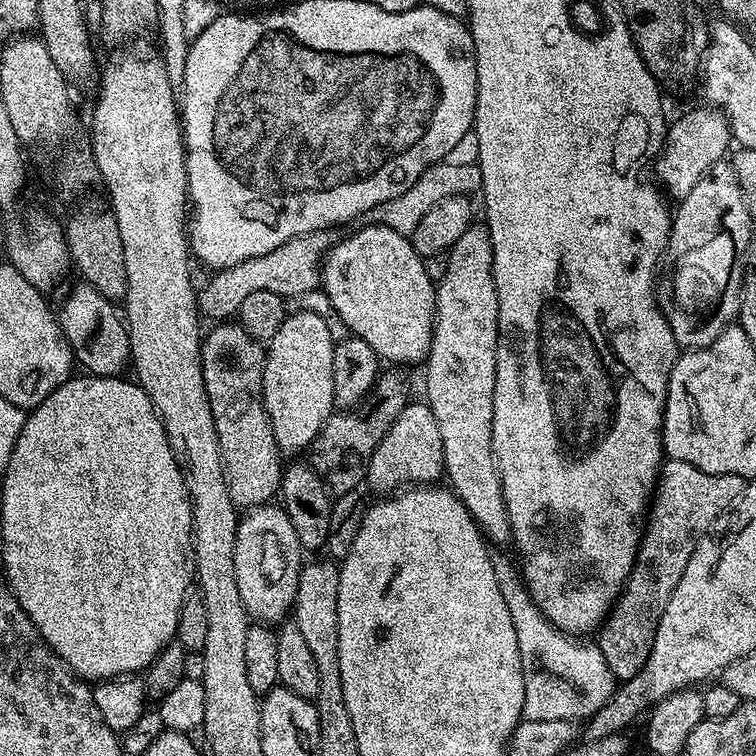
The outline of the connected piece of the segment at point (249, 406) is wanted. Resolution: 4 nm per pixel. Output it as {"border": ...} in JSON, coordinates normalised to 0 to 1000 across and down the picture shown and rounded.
{"border":[[[291,426],[276,433],[265,458],[265,483],[267,484],[267,505],[272,511],[272,521],[278,532],[278,542],[283,548],[283,569],[288,569],[291,604],[296,612],[299,643],[304,648],[304,659],[313,675],[332,675],[353,667],[370,649],[373,628],[373,599],[365,590],[365,581],[357,563],[357,553],[349,541],[347,521],[347,495],[349,493],[351,456],[337,450],[315,426]]]}

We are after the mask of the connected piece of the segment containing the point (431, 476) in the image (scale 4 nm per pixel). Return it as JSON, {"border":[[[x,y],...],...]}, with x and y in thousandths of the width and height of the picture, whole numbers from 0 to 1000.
{"border":[[[541,532],[521,553],[521,563],[511,569],[505,585],[500,585],[500,595],[489,606],[487,618],[485,644],[492,644],[497,653],[519,653],[525,648],[538,647],[541,643],[571,643],[578,639],[577,634],[587,630],[587,602],[585,601],[585,573],[579,570],[579,553],[567,542],[565,533]]]}

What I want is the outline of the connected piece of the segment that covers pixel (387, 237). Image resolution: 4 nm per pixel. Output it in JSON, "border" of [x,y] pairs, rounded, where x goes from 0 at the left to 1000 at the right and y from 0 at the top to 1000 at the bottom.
{"border":[[[483,295],[480,300],[474,303],[472,307],[463,308],[456,317],[446,316],[439,327],[434,329],[434,337],[430,339],[426,351],[426,385],[439,401],[442,417],[456,429],[459,438],[464,443],[479,447],[479,452],[485,452],[489,463],[495,463],[504,478],[513,480],[515,476],[519,480],[515,483],[519,484],[550,481],[554,476],[556,480],[565,478],[566,464],[571,456],[571,433],[577,429],[577,376],[569,368],[569,362],[563,362],[563,352],[561,351],[562,340],[552,336],[541,313],[526,310],[526,304],[516,304],[516,299]]]}

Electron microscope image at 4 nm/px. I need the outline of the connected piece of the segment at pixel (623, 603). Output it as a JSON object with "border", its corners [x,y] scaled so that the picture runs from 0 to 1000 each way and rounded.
{"border":[[[880,607],[874,612],[841,742],[803,820],[791,832],[796,870],[802,870],[802,881],[807,881],[816,901],[839,897],[854,881],[876,807],[881,807],[881,796],[886,796],[886,786],[892,786],[892,775],[897,775],[897,765],[902,765],[918,722],[923,722],[942,692],[974,665],[985,639],[983,630],[934,627],[913,616],[913,611]]]}

